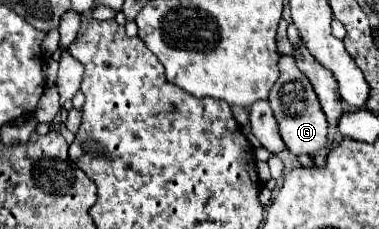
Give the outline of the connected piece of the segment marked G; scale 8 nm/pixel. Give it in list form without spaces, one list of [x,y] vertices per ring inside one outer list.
[[[292,55],[280,57],[280,77],[270,91],[270,105],[280,125],[280,135],[292,155],[314,155],[328,143],[328,121],[308,79],[298,71]]]

